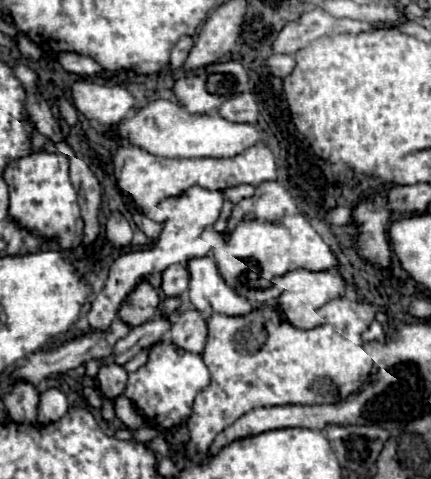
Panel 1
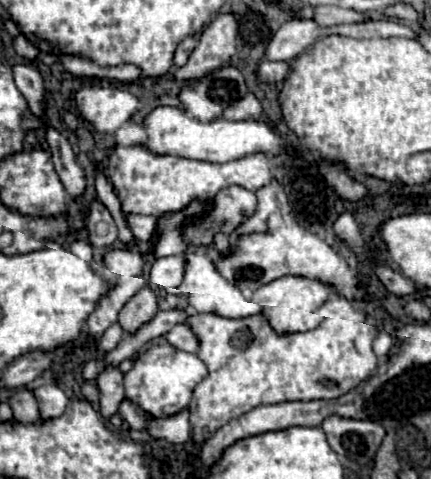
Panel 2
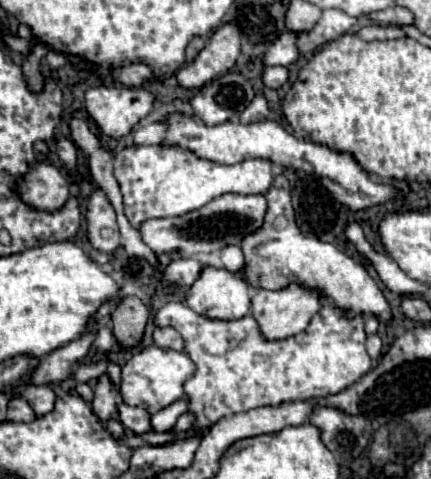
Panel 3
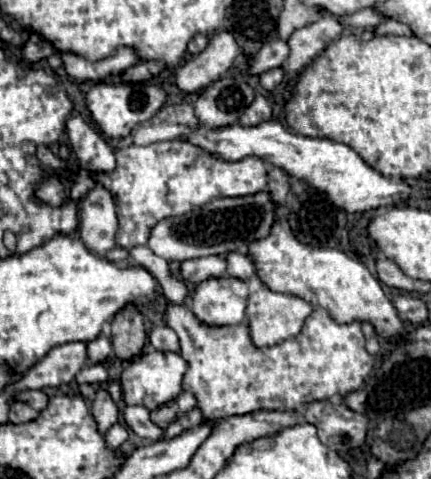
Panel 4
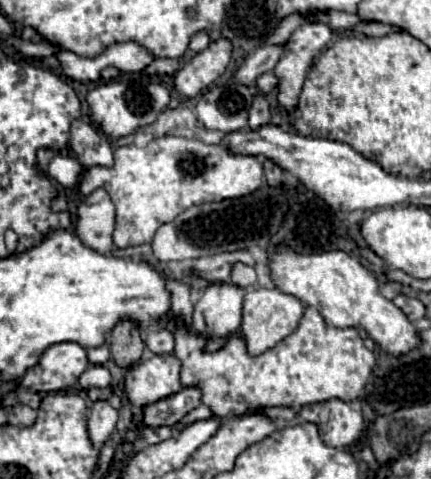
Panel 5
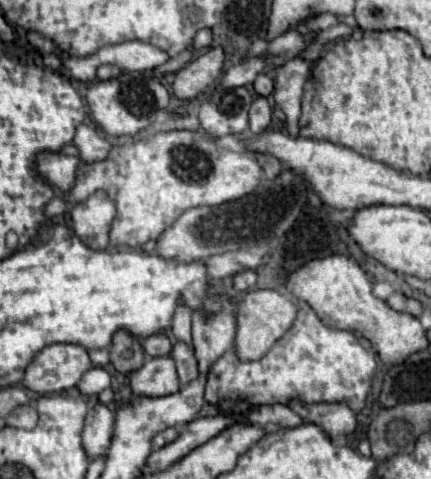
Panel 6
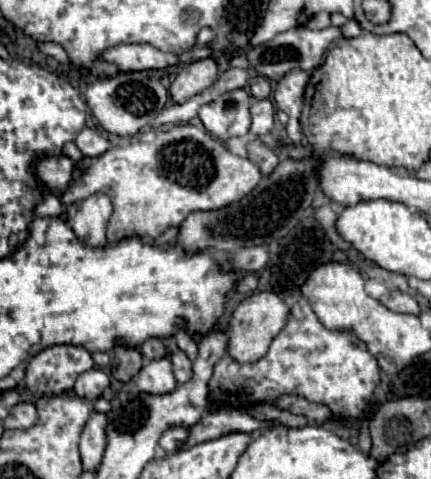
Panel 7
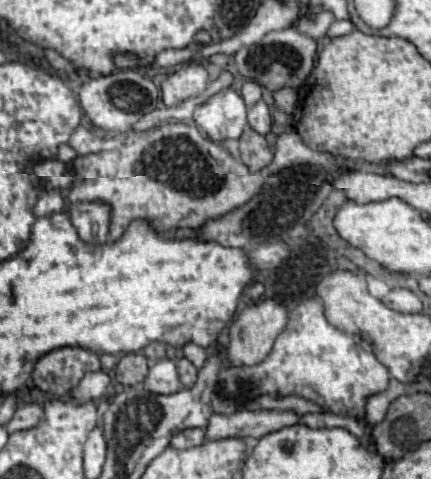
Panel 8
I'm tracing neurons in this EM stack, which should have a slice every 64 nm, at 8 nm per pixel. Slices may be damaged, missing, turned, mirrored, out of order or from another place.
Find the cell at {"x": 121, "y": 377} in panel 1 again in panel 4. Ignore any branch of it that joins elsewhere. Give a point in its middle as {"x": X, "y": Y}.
{"x": 106, "y": 413}

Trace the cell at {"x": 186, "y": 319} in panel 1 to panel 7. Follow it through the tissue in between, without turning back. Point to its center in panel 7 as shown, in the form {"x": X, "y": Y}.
{"x": 153, "y": 349}

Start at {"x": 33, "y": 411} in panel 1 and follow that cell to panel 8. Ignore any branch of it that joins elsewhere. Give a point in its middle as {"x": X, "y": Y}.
{"x": 25, "y": 418}

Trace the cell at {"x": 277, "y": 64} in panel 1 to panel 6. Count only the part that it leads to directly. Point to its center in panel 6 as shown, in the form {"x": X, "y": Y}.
{"x": 263, "y": 85}

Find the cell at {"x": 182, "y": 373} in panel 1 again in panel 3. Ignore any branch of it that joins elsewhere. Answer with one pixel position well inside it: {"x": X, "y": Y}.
{"x": 153, "y": 379}

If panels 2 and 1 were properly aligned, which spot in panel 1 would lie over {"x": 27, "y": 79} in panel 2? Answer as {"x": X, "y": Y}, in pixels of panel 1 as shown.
{"x": 27, "y": 76}

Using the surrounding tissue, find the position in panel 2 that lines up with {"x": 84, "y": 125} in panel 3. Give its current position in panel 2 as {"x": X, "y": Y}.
{"x": 77, "y": 123}

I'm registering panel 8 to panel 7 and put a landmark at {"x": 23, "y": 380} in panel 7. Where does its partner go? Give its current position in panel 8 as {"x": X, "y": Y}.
{"x": 29, "y": 380}

